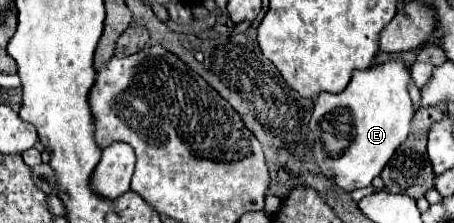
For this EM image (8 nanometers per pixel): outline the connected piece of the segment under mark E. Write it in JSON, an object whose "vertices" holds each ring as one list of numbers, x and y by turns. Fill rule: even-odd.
{"vertices":[[389,60,381,66,355,70,343,92,321,92,315,98,309,130,313,132,313,156,325,178,345,192,353,192,369,186,371,180,381,174,393,152,405,142,411,128,415,110,407,84,409,68,403,62],[337,134,347,138,337,140]]}

